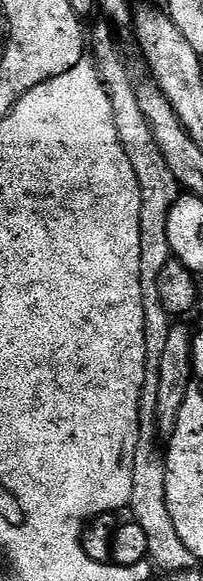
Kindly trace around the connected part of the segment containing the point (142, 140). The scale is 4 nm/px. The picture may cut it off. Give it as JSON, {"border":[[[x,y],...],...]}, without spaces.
{"border":[[[98,24],[94,28],[94,40],[92,36],[92,59],[98,65],[98,72],[106,87],[107,94],[113,104],[114,116],[118,126],[118,137],[124,146],[128,158],[134,162],[134,169],[138,175],[138,181],[142,187],[142,218],[147,225],[165,225],[166,219],[172,210],[175,200],[180,195],[178,179],[174,177],[170,169],[165,153],[162,152],[154,130],[146,119],[146,113],[142,111],[142,102],[138,99],[136,80],[130,77],[130,68],[114,41],[114,32],[106,24]]]}

